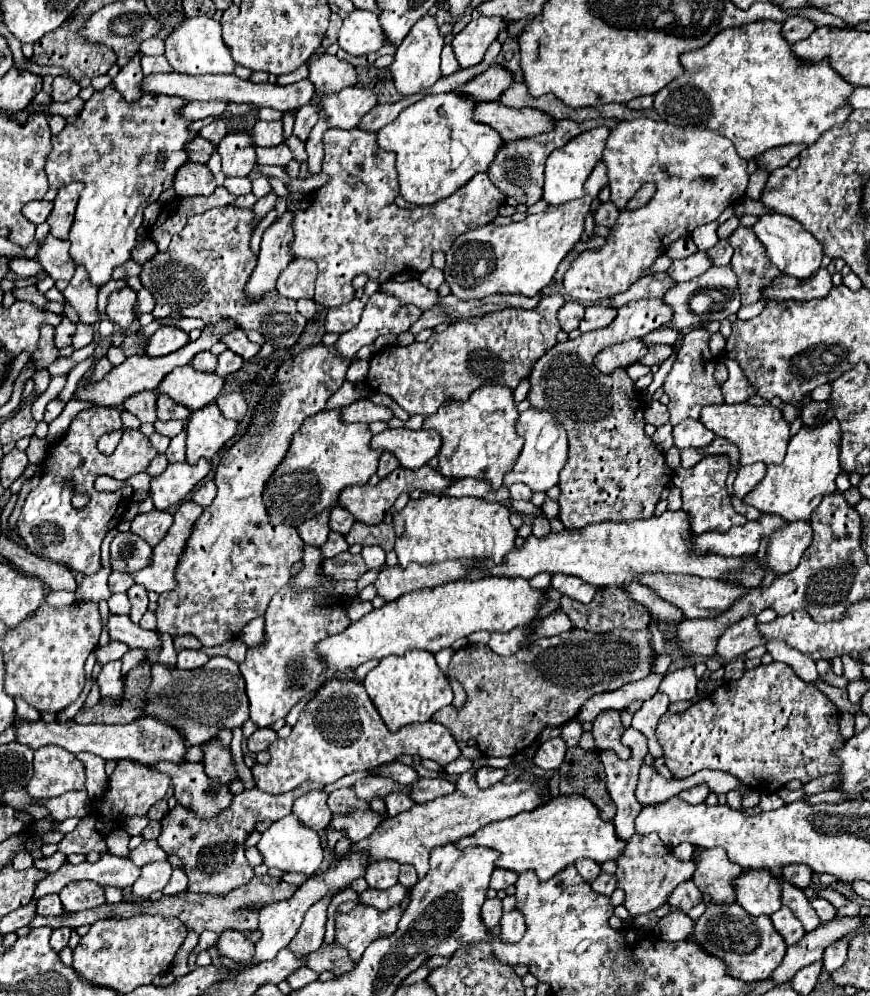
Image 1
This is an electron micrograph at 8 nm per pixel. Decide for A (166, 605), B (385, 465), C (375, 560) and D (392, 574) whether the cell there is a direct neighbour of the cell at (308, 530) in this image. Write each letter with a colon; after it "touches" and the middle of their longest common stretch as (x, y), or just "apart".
A: touches (299, 536)
B: apart
C: apart
D: apart

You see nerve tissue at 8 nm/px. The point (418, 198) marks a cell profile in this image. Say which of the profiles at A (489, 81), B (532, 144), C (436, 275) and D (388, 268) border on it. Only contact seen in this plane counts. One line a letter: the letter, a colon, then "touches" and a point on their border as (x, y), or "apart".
A: touches (464, 97)
B: touches (494, 157)
C: apart
D: touches (395, 160)

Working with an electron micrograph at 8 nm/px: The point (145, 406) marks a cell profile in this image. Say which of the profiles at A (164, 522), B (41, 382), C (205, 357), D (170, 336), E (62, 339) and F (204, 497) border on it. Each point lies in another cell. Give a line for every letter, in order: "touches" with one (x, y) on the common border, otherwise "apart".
A: apart
B: apart
C: apart
D: apart
E: apart
F: apart

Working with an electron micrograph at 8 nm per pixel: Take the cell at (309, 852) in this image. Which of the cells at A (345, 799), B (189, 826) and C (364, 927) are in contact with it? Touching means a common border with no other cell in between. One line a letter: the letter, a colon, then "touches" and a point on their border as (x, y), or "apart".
A: apart
B: touches (282, 817)
C: apart

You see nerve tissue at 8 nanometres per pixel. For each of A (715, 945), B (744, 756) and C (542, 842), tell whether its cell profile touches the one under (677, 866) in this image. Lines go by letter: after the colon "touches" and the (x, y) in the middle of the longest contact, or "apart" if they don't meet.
A: apart
B: apart
C: touches (621, 852)

